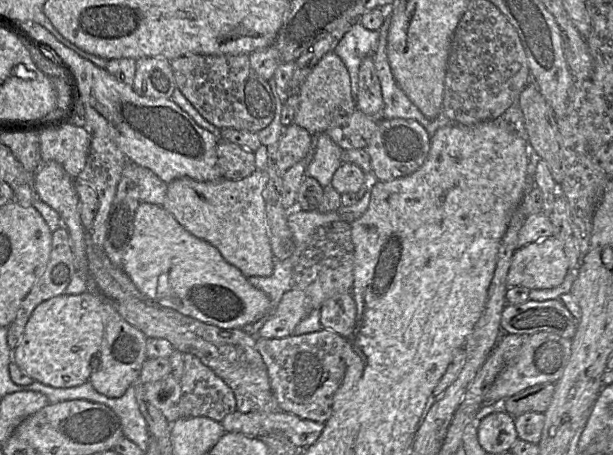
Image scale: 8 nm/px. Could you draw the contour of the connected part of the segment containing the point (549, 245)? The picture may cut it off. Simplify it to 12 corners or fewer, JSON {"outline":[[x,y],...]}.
{"outline":[[564,243],[518,248],[507,288],[559,286],[570,270]]}

